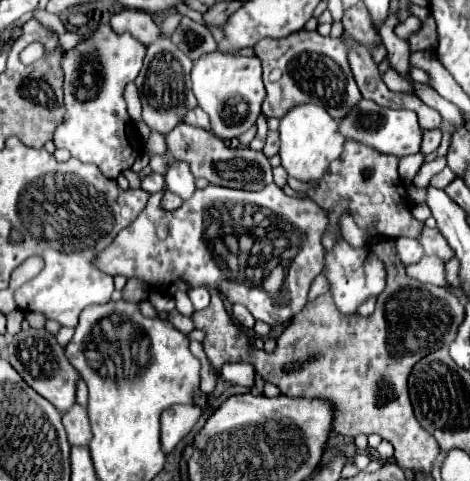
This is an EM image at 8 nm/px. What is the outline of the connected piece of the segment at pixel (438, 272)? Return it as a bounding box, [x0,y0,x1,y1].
[406,257,446,287]

